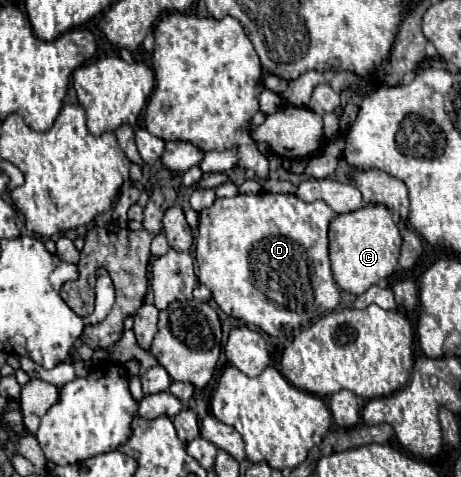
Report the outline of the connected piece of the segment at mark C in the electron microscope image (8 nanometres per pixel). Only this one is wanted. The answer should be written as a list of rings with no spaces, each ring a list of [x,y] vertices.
[[[368,204],[360,210],[336,214],[328,230],[332,274],[338,286],[352,294],[362,294],[372,284],[394,274],[400,256],[400,232],[390,216],[390,210],[382,204]]]

